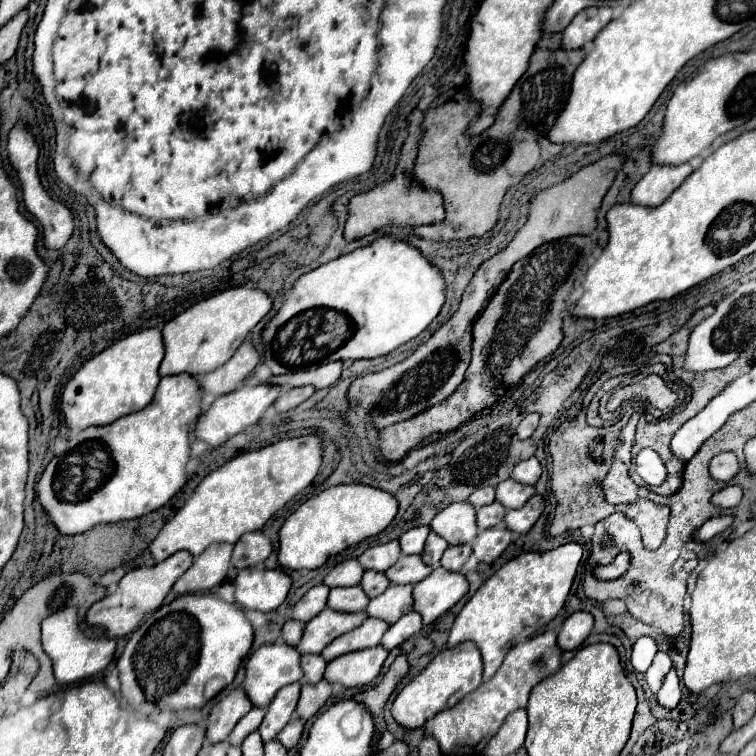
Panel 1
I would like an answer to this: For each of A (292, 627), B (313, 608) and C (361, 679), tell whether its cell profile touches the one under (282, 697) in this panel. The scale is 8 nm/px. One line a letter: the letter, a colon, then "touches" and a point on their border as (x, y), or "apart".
A: apart
B: apart
C: apart

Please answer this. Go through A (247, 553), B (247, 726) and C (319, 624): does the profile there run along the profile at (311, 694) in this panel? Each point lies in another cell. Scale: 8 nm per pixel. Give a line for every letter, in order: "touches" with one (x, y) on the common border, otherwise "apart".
A: apart
B: apart
C: apart

